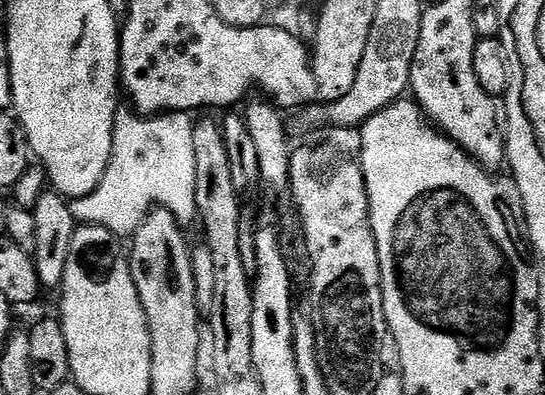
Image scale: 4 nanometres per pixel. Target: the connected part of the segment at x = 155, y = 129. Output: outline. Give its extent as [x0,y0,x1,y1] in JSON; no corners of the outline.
[70,108,198,235]

